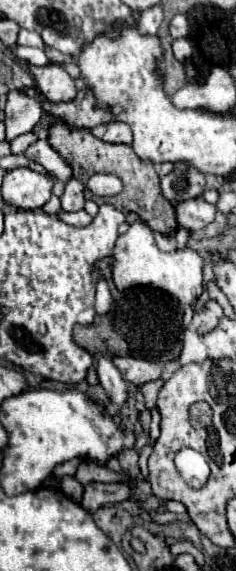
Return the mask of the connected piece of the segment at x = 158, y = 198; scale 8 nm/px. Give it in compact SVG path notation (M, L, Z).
M56 122L50 130L48 130L48 142L50 146L74 168L74 178L80 182L88 182L90 176L102 172L102 174L116 174L122 182L124 182L124 190L112 198L98 198L92 192L88 192L88 188L84 190L84 196L94 200L96 204L112 204L118 210L122 210L124 214L128 212L136 212L140 216L142 222L146 222L148 226L152 226L156 232L162 234L174 234L178 224L176 224L176 216L174 216L174 206L166 200L166 196L162 194L160 188L160 178L156 174L156 168L150 160L142 160L136 156L134 148L128 144L110 144L104 142L100 138L96 138L88 128L70 128L66 122Z

